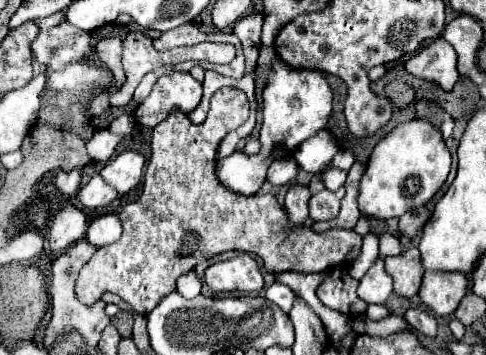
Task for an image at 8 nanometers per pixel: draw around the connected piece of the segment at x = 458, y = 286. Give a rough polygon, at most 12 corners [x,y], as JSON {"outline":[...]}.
{"outline":[[424,273],[418,297],[450,317],[466,289],[460,273]]}

